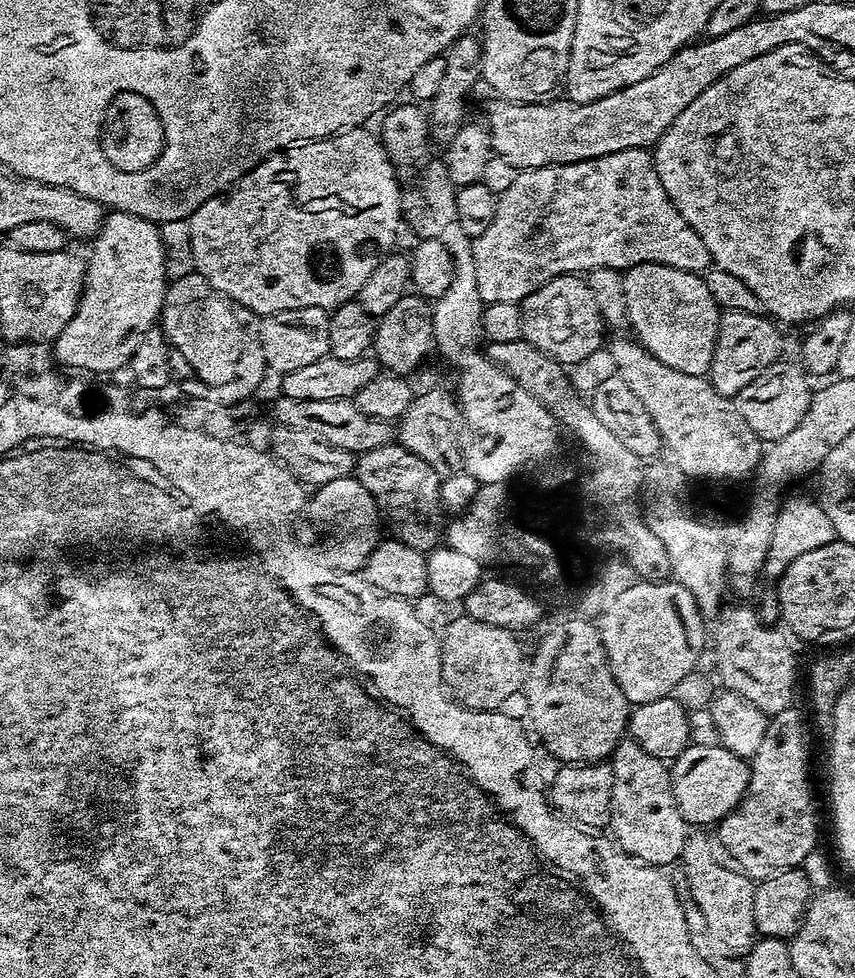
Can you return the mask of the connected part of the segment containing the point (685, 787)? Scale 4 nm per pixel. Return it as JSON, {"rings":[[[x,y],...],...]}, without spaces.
{"rings":[[[689,743],[688,747],[682,750],[678,757],[680,764],[680,773],[674,776],[674,793],[676,803],[680,806],[682,818],[690,826],[696,824],[709,824],[715,826],[720,823],[724,817],[728,816],[744,799],[748,790],[748,773],[750,771],[749,761],[741,756],[736,756],[730,750],[720,747],[719,744],[712,746],[696,746]]]}

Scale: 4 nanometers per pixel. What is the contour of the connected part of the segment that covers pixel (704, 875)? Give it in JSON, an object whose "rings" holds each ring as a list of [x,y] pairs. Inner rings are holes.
{"rings":[[[689,835],[684,843],[679,863],[685,872],[686,880],[690,886],[690,894],[702,910],[706,923],[710,926],[711,934],[730,951],[731,955],[743,958],[748,955],[756,945],[758,933],[754,922],[754,894],[756,884],[749,876],[744,876],[735,868],[729,866],[714,851],[713,845],[704,836]],[[712,848],[713,852],[712,853]]]}

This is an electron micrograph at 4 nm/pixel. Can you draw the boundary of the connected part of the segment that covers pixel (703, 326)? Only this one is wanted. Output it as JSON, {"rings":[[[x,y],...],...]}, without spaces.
{"rings":[[[639,264],[623,273],[626,306],[629,322],[635,339],[658,362],[670,366],[674,370],[682,370],[682,374],[704,376],[712,367],[712,355],[716,345],[716,331],[720,325],[721,309],[717,308],[714,298],[710,298],[710,290],[704,284],[704,276],[678,270],[665,264]]]}

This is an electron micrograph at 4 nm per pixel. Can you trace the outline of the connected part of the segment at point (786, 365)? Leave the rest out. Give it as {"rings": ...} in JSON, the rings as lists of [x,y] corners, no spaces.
{"rings":[[[781,358],[765,370],[750,386],[746,386],[734,398],[738,414],[750,426],[750,430],[762,442],[771,442],[786,438],[802,418],[806,418],[806,410],[812,401],[813,385],[810,377],[799,363],[791,364],[787,358]]]}

